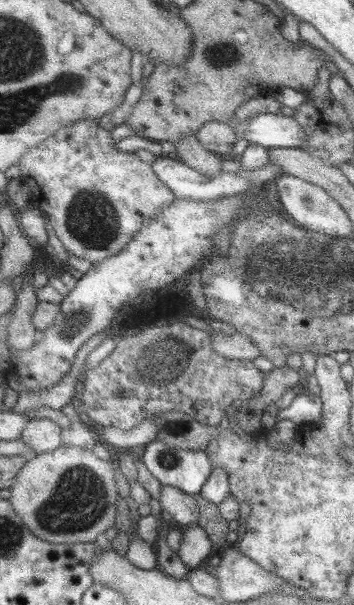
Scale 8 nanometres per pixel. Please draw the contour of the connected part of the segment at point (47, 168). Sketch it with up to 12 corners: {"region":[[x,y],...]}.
{"region":[[79,120],[19,164],[69,254],[123,250],[176,199]]}

